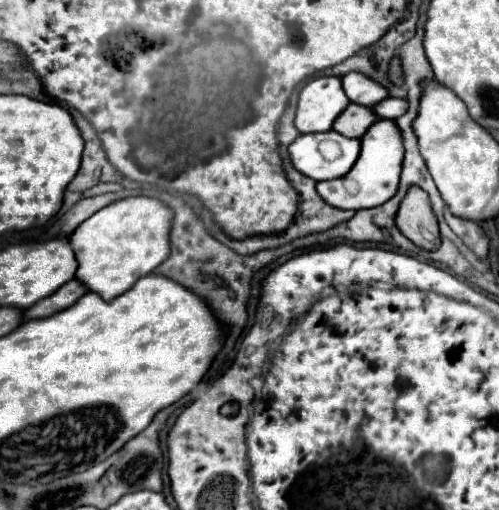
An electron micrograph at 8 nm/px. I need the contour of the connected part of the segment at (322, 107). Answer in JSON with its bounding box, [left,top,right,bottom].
[296,77,350,133]

